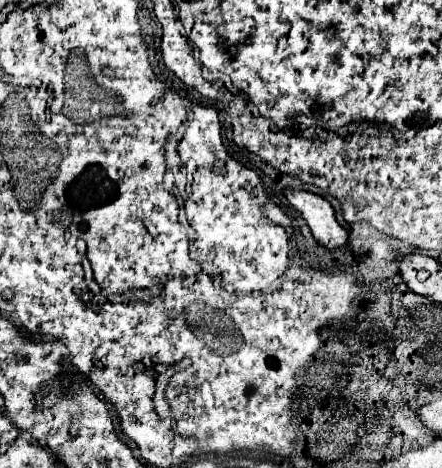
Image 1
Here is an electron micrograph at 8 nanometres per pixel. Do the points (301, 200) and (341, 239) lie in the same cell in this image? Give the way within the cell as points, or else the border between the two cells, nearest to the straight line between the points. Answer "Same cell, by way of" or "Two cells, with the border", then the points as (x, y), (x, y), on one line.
Same cell, by way of (320, 221)

